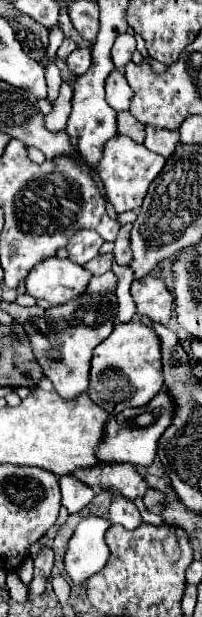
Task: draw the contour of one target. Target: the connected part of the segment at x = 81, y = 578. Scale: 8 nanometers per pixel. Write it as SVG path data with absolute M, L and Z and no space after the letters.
M87 516L79 522L65 554L65 568L73 584L85 582L105 566L109 558L105 532L109 526L109 520L99 516Z

